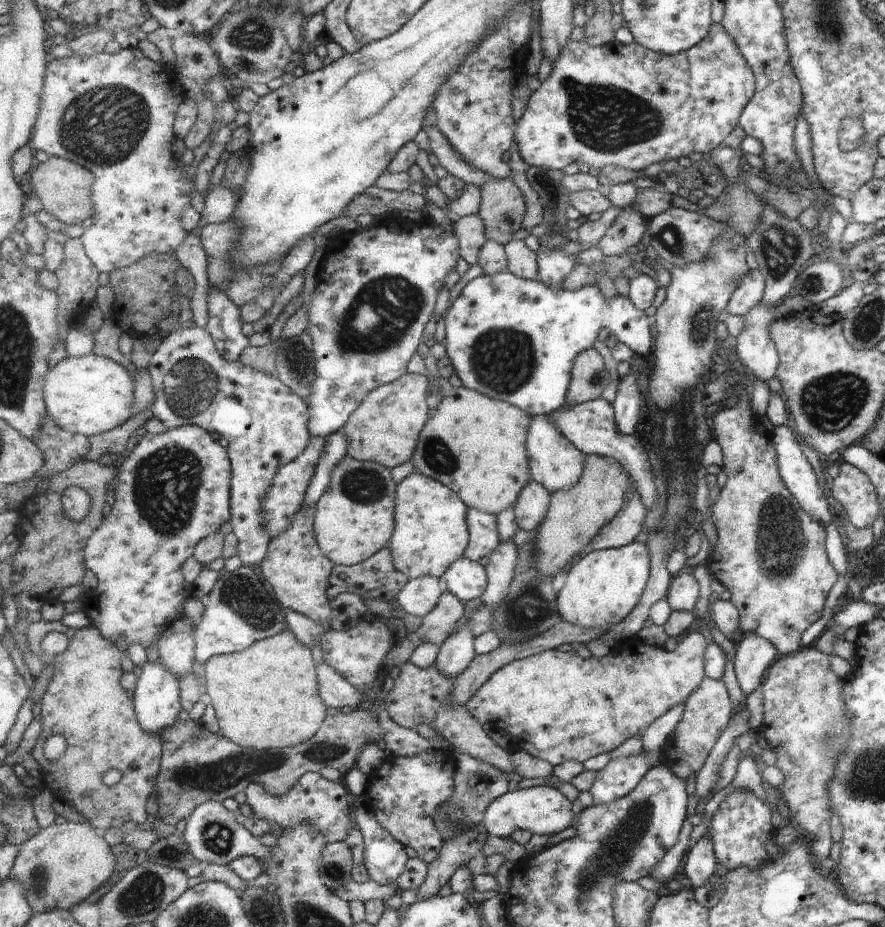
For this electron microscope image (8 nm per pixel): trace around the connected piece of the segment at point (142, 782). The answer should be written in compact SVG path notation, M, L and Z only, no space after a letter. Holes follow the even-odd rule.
M94 624L81 627L74 633L70 647L62 655L51 659L54 675L41 699L43 732L32 752L47 784L100 833L109 828L123 830L123 824L127 822L149 826L152 817L147 813L147 802L156 792L162 767L162 737L159 733L147 732L139 722L135 704L121 686L121 678L125 674L121 668L121 658L127 658L127 652L101 636ZM55 734L61 734L67 741L67 752L60 759L43 760L43 742Z

